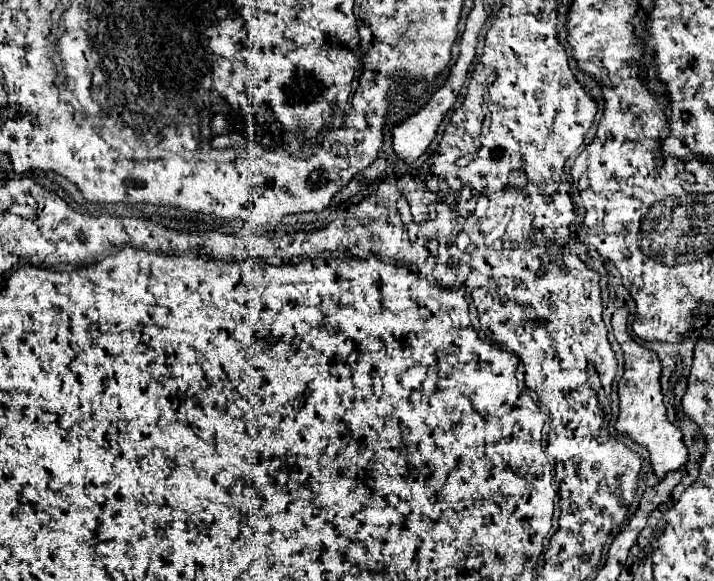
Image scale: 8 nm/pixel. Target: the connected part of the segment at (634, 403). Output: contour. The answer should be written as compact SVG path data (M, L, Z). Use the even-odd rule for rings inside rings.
M616 309L612 313L612 333L622 347L624 353L624 375L618 381L618 395L620 395L620 415L616 421L616 429L620 433L628 433L640 447L648 449L652 459L652 469L658 479L664 479L666 473L678 471L688 461L688 449L682 441L682 431L672 425L666 417L666 407L662 403L660 391L660 373L662 365L658 355L642 345L638 345L628 333L628 311Z

